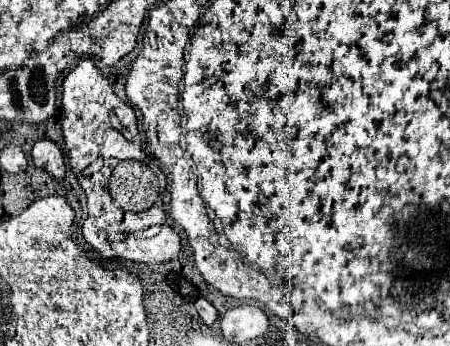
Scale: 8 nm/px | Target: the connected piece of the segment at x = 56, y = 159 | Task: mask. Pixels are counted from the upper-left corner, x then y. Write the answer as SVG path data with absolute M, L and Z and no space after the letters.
M50 139L36 141L32 147L32 159L34 159L34 165L46 171L50 177L54 179L64 177L64 155L54 141Z

